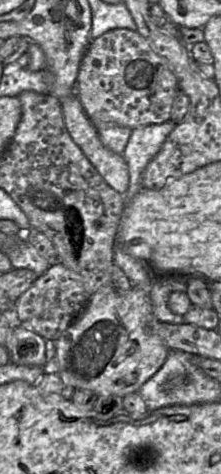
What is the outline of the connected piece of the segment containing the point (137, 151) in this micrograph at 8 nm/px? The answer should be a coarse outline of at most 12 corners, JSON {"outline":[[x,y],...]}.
{"outline":[[170,120],[132,129],[123,157],[129,188],[141,176],[175,128]]}

